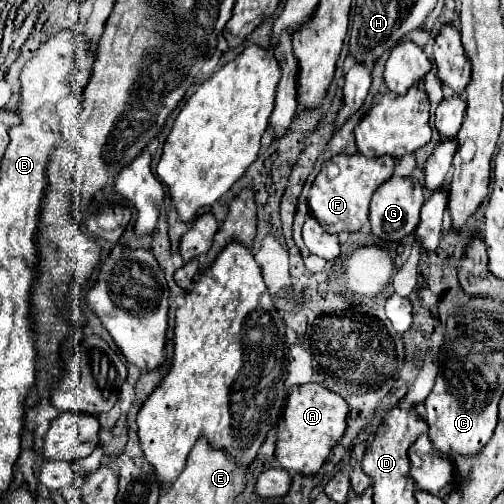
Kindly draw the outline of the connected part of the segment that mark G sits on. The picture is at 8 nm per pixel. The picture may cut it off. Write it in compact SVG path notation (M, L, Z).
M392 175L380 189L376 189L372 203L370 203L370 223L372 223L372 233L380 239L388 241L398 241L404 235L410 235L420 217L420 209L424 205L424 187L414 179L414 177L398 177Z

